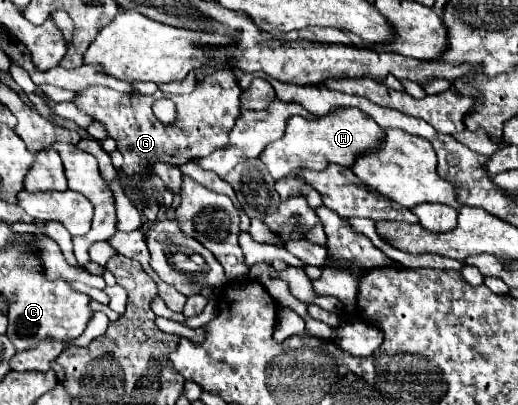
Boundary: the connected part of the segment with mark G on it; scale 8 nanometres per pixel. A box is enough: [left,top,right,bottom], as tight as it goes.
[73,68,241,184]

